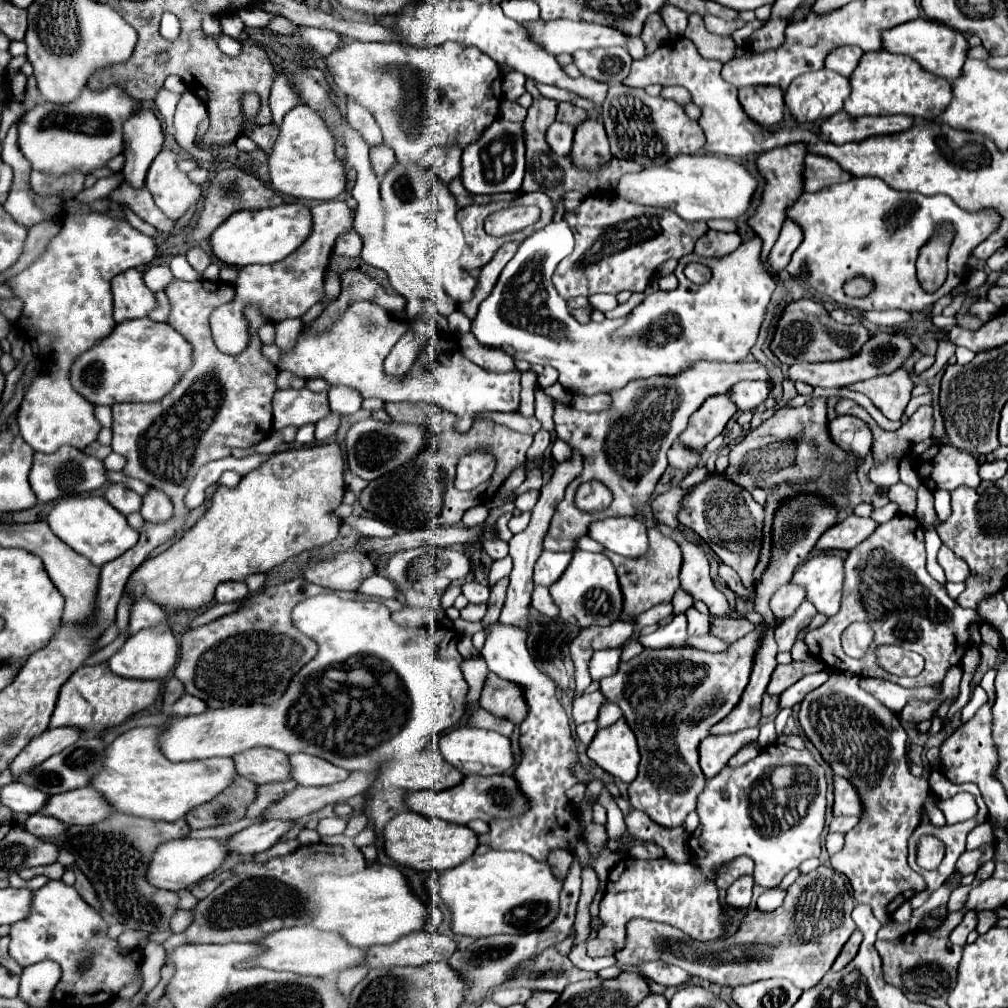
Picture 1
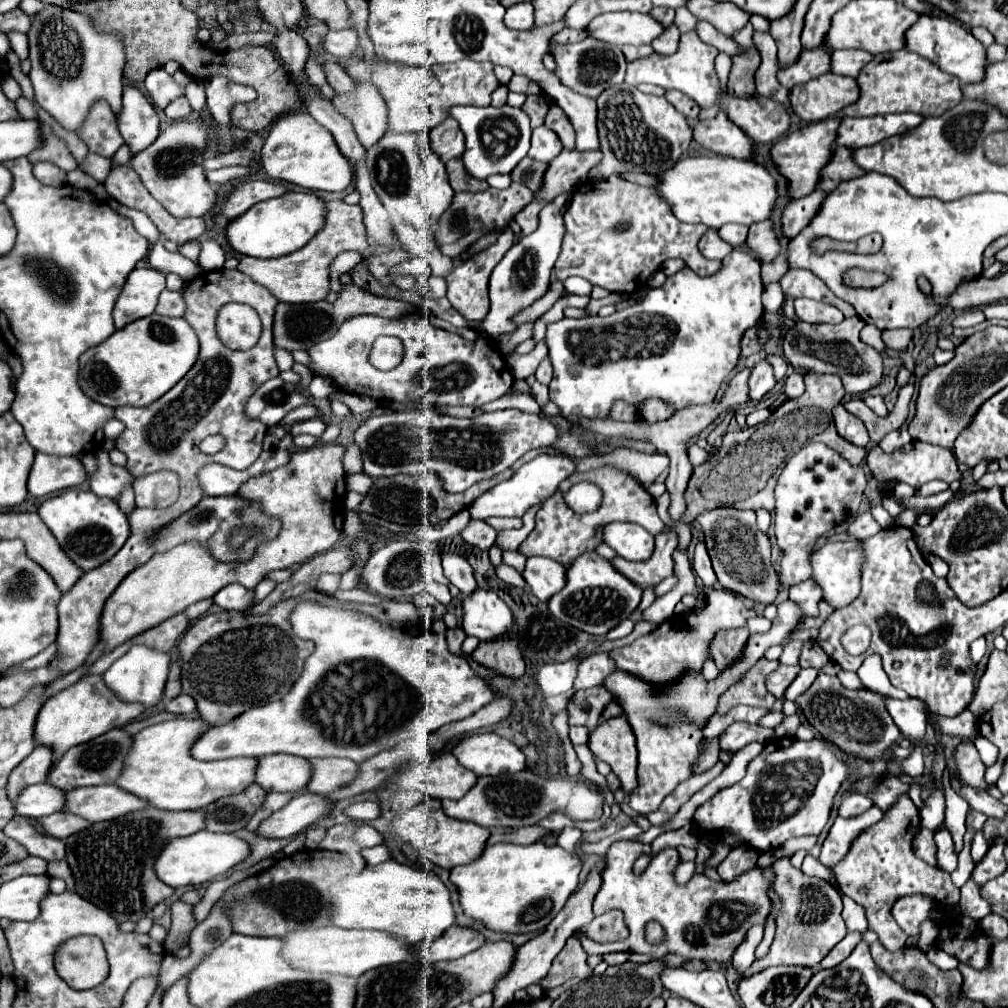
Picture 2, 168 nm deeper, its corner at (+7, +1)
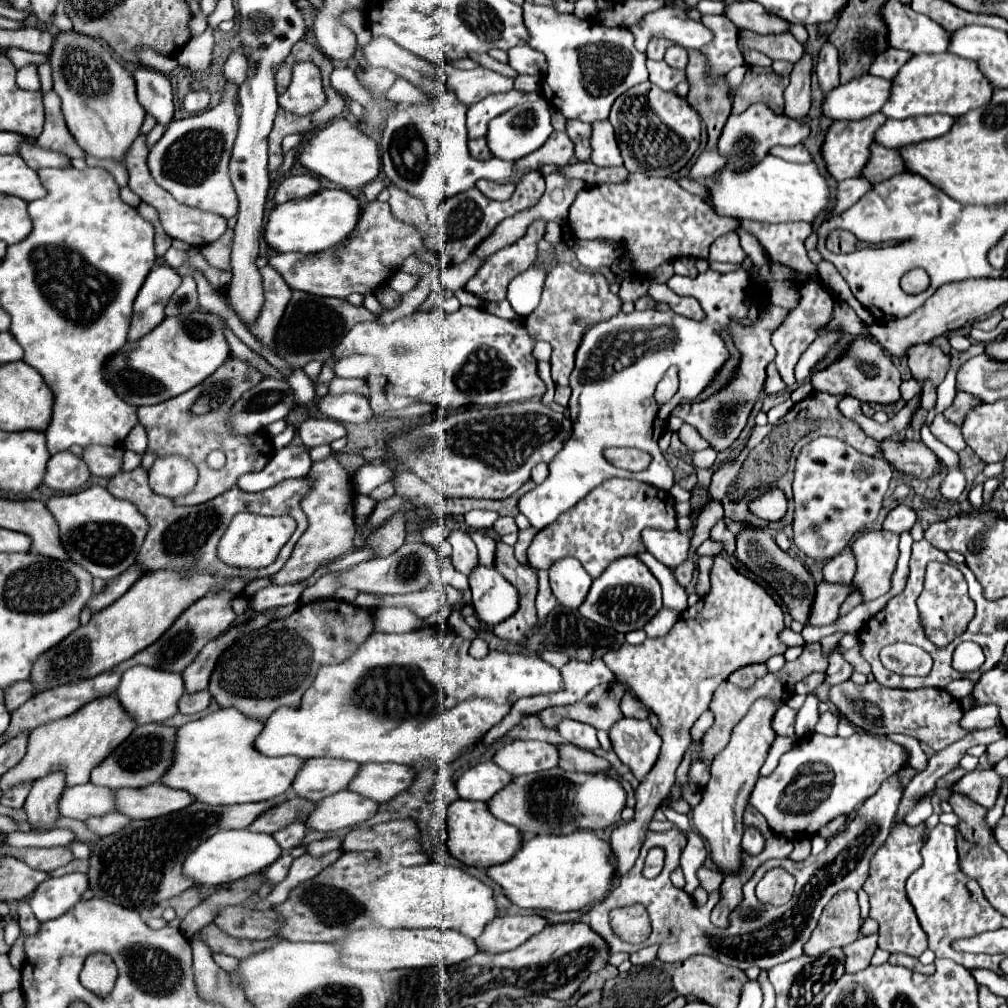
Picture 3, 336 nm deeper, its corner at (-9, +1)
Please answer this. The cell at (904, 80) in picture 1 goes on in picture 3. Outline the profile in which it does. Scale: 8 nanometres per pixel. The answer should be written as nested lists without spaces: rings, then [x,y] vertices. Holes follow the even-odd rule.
[[[936,53],[936,55],[914,55],[906,61],[892,79],[892,97],[884,105],[882,113],[892,119],[908,119],[916,115],[932,115],[946,113],[952,117],[960,117],[976,107],[982,107],[992,97],[992,85],[978,71],[974,61],[962,59],[952,53]]]

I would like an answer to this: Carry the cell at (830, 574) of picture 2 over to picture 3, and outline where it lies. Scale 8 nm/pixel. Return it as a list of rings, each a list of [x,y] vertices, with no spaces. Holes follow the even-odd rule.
[[[870,531],[852,543],[856,575],[852,583],[864,601],[872,601],[890,591],[890,577],[898,561],[898,535],[890,531]]]

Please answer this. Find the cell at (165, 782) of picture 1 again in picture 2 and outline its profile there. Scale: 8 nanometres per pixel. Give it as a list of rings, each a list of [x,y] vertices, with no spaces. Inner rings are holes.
[[[174,719],[142,729],[134,735],[134,743],[128,751],[124,771],[116,781],[118,787],[136,793],[150,801],[150,805],[168,811],[202,809],[222,797],[238,795],[256,779],[256,759],[220,759],[220,761],[196,761],[190,755],[192,745],[212,725],[204,719]]]

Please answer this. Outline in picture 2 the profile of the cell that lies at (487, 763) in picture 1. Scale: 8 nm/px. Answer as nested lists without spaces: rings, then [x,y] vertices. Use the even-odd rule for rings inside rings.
[[[480,733],[464,737],[452,755],[476,775],[502,775],[526,769],[526,755],[512,741],[496,733]]]

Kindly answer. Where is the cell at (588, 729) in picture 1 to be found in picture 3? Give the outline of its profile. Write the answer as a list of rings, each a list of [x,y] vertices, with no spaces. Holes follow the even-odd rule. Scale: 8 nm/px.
[[[562,721],[558,725],[558,731],[568,743],[572,743],[580,749],[594,751],[594,749],[600,747],[598,737],[596,737],[596,729],[592,729],[590,725],[584,725],[584,723],[578,723],[578,721]]]

